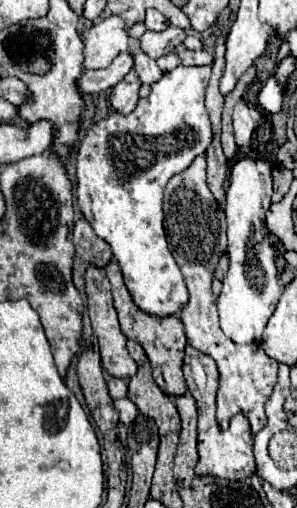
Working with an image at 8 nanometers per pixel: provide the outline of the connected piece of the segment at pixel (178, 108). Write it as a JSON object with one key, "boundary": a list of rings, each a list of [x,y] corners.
{"boundary":[[[177,66],[163,74],[159,82],[151,86],[151,94],[137,102],[137,108],[129,114],[109,112],[107,118],[93,124],[77,150],[77,202],[93,226],[95,234],[103,238],[111,250],[113,258],[119,262],[125,284],[133,302],[147,314],[171,316],[179,314],[187,304],[189,294],[167,248],[167,238],[163,230],[163,190],[171,176],[183,172],[197,156],[203,156],[213,142],[211,122],[205,110],[205,88],[211,76],[211,66]]]}

